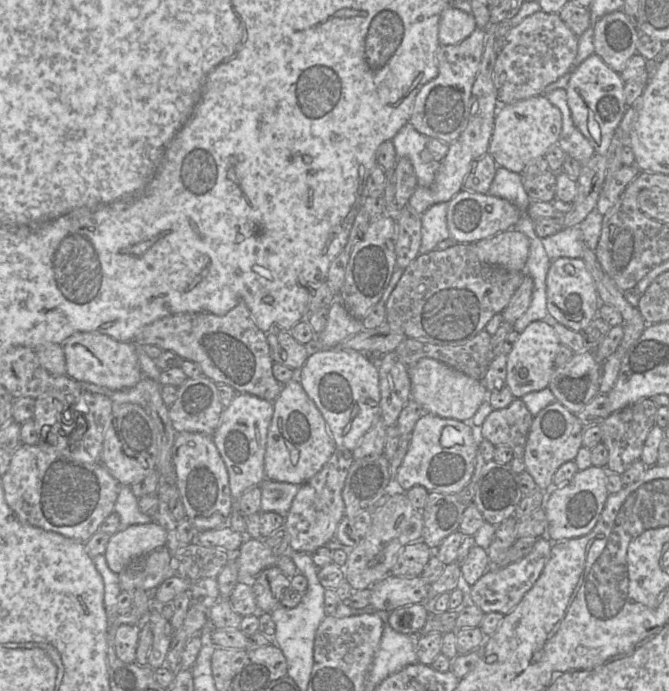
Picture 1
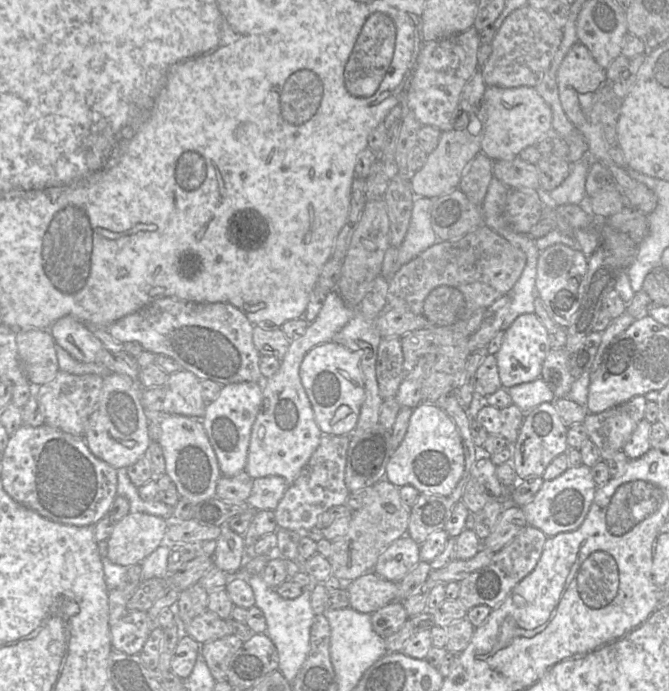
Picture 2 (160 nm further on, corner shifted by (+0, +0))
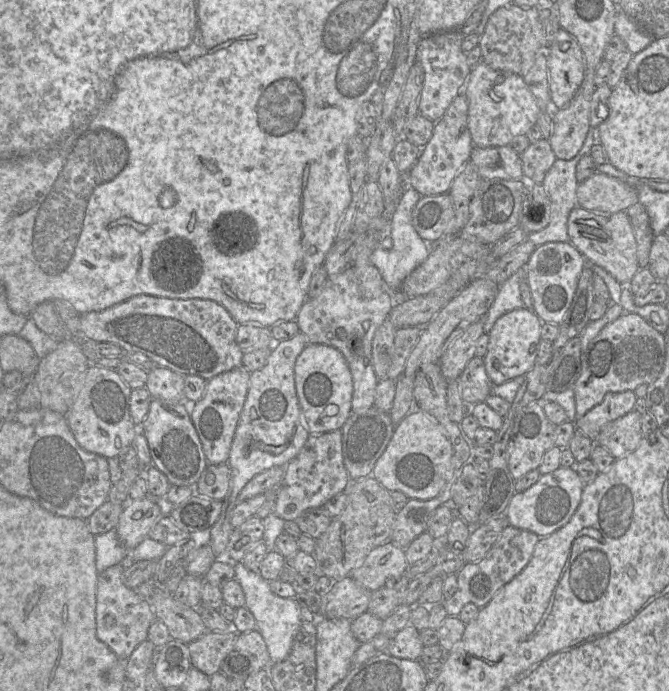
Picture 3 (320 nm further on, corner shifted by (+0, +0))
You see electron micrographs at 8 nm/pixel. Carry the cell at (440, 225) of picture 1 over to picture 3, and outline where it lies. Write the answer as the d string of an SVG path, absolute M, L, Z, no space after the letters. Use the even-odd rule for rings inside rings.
M405 188L399 204L391 217L390 235L393 239L391 249L377 247L370 256L370 262L380 271L388 288L400 290L405 278L421 265L431 252L430 244L417 233L412 223L412 211L421 198L421 194L414 188Z

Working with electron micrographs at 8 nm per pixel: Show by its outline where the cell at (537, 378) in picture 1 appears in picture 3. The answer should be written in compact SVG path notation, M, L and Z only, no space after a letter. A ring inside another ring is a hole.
M517 308L502 315L488 333L487 353L483 357L485 369L493 385L500 385L529 372L537 360L541 341L542 321L530 309Z

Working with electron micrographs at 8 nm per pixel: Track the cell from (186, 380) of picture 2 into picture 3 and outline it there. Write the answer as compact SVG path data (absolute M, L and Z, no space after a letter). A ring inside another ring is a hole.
M155 366L148 371L145 385L152 398L168 401L182 401L184 395L184 376L162 366Z

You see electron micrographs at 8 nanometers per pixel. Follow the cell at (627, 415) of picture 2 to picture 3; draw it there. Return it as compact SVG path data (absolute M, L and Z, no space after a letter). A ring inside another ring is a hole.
M631 390L607 393L600 404L576 419L576 429L596 443L601 430L607 424L634 410L636 399L636 394Z

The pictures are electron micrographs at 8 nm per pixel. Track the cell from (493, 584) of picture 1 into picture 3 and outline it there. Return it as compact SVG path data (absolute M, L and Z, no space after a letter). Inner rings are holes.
M507 526L481 560L465 563L456 574L456 592L442 601L448 616L458 616L468 603L473 603L479 608L486 606L503 586L526 567L539 540L540 537L531 531Z

